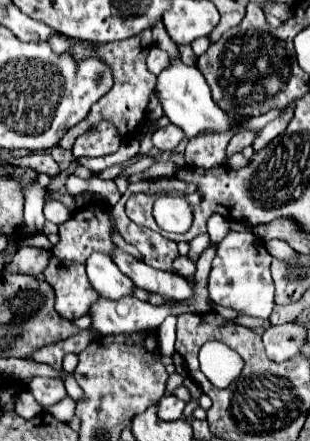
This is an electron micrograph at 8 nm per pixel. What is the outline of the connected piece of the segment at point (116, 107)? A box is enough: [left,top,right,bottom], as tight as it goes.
[59,29,157,151]

